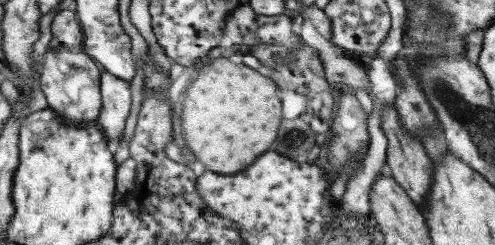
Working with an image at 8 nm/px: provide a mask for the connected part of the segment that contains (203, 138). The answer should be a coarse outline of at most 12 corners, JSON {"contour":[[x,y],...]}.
{"contour":[[211,59],[186,86],[194,160],[234,174],[276,138],[280,100],[252,68]]}

